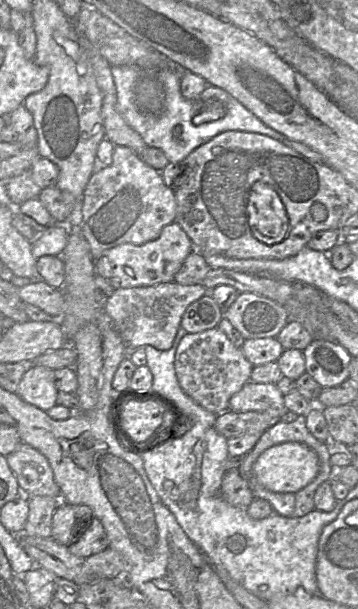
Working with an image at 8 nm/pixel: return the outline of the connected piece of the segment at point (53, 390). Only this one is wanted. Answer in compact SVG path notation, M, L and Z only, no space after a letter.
M31 363L16 394L25 402L46 412L57 404L58 390L54 384L54 370Z

